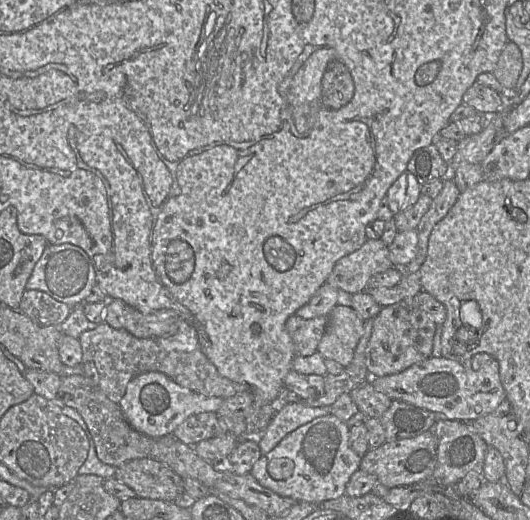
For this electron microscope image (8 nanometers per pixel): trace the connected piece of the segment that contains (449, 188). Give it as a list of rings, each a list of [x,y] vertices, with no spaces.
[[[451,177],[443,179],[443,188],[436,198],[433,199],[428,211],[422,216],[418,226],[418,253],[406,267],[404,272],[417,273],[421,264],[424,262],[429,235],[434,226],[442,220],[453,207],[460,194],[455,182]]]

